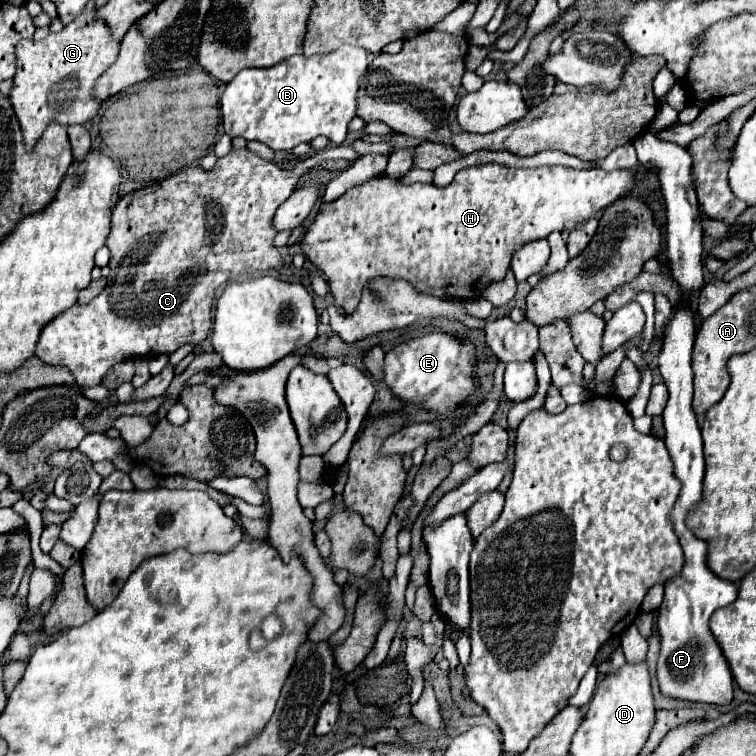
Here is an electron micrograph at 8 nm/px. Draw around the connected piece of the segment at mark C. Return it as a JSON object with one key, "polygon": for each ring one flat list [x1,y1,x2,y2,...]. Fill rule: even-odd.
{"polygon":[[241,148,241,150,233,150,229,152,227,156,219,158,217,164,213,166,213,170,203,170,199,166,193,166,193,168,185,168,169,178,165,178,163,182,159,182,157,190,155,192,137,192,137,194,129,194,125,198,121,198,117,202,117,206,113,208,113,216,111,216,111,232,107,236,107,248,111,250,111,262,109,262,109,268,111,268,111,274,107,278,107,286,105,290,93,298,89,304,75,304,71,310,63,312,61,316,57,316,53,322,49,322,43,332,41,332,41,338,39,338,39,344,37,344,37,352,35,356,41,358,45,364,51,364,51,366,65,366,71,370,73,378,75,378,75,384,79,386,99,386,103,382,103,378,107,376,109,368,113,368,117,362,123,362,123,360,129,360,129,358,139,358,139,356,157,356,157,354,171,354,175,352,179,346,187,344,187,342,195,342,195,344,201,344,209,332,211,332,211,326,213,326,213,300,215,300,215,294,217,290,227,282,227,280,233,280,233,278,241,278,241,276,251,276,255,272,263,272,263,270,269,270,269,268,277,268,279,272,285,270,283,262,281,262,281,254,279,254,279,248,273,246,273,238,275,238,275,230,271,226,271,220,273,220,273,214,275,210,291,196,291,192,295,190,295,184,299,180,299,176,309,170,311,166,315,166,317,156,313,158,307,158,303,162,299,162,293,170,281,170,275,162,269,162,269,160,263,160,259,158,257,154,249,152,247,148]]}

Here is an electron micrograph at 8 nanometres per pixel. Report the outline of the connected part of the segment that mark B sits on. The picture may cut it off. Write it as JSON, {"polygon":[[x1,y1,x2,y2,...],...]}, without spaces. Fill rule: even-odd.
{"polygon":[[341,46,329,54,315,54,315,56,291,56,289,60,279,62,271,68,247,68,241,70,233,82,227,84,221,96,221,114,225,132,231,138,245,138,245,140,259,140,267,144,271,150,291,150,301,142,311,142,317,136,327,136,331,144,343,144,347,136,347,126,355,118,355,96,359,90,359,80,367,70,367,52,359,46]]}

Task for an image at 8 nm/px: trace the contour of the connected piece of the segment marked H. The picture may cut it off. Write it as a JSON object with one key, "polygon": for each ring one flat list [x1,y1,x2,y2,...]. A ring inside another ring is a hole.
{"polygon":[[473,166,457,172,453,182,445,188,439,188,431,182,403,184,401,180,381,174,367,180,363,186,349,188,335,202,323,204,301,240,301,250,325,274,331,294,345,314,355,312,365,282,377,276,407,280,417,292,437,298,475,300,491,282,505,278,511,266,511,254,515,254,515,250,527,242,547,238,551,232,563,232,581,226,599,210,621,198,633,186,633,182,635,174,629,170,573,170,565,166]]}

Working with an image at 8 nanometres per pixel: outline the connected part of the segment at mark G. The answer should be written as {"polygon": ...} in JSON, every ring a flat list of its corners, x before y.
{"polygon":[[89,4,75,22,67,24,59,34,49,34,45,40,21,40,17,44,17,72,9,102,13,104,19,120,23,142,27,150,33,150,49,122,61,126,85,124,91,120,101,102,91,96,97,78,117,60,119,42,111,38,105,22,95,20,95,6]]}

